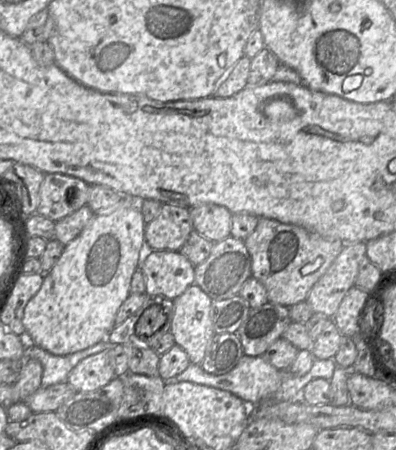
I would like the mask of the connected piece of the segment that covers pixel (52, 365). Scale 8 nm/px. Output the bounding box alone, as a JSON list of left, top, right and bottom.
[24,339,112,387]

